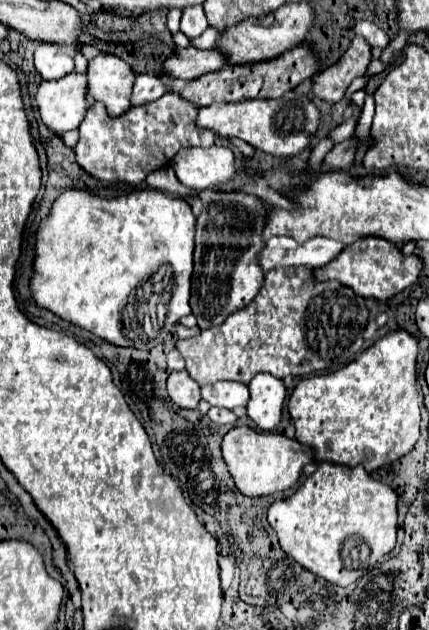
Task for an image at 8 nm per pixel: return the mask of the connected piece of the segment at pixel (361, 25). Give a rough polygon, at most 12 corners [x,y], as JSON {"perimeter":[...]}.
{"perimeter":[[358,20],[354,34],[372,48],[386,48],[388,36],[374,22]]}

